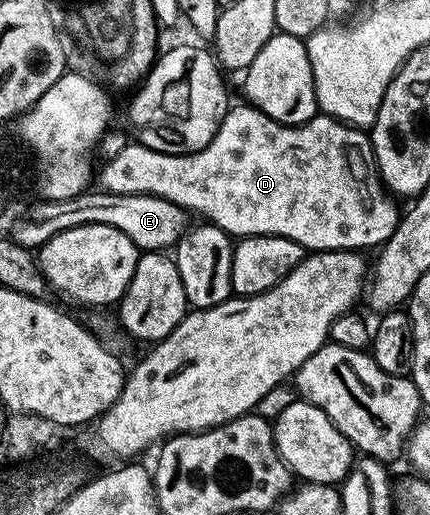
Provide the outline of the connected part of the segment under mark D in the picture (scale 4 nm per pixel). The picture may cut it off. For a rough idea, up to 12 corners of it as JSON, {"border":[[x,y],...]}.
{"border":[[230,106],[186,155],[126,142],[100,190],[230,237],[380,248],[399,210],[362,128]]}

